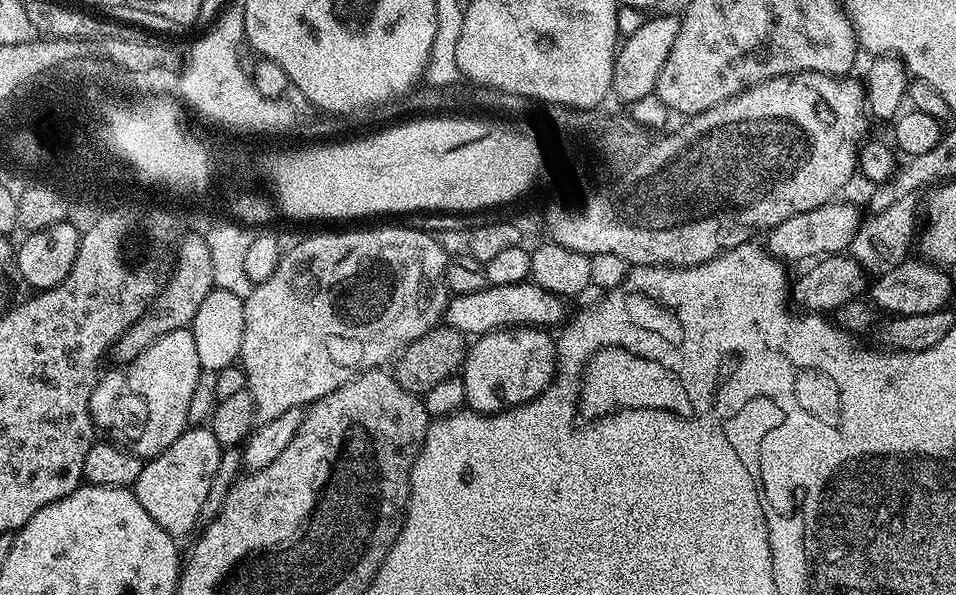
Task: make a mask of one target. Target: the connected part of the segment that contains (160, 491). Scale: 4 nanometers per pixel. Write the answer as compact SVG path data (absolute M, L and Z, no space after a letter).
M189 427L169 448L162 450L162 454L151 457L145 463L142 474L138 474L138 482L134 486L138 502L142 502L146 514L150 514L150 518L154 518L154 522L158 522L158 526L162 526L162 530L169 532L173 538L181 538L200 524L202 502L206 502L206 494L210 494L210 482L214 482L221 451L222 445L218 438L214 438L211 427Z

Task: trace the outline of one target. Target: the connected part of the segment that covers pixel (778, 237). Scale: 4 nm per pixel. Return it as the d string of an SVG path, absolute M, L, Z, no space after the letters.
M831 200L814 210L796 212L792 218L771 229L766 238L769 255L782 262L796 262L845 253L852 245L854 234L860 229L862 215L854 205L838 201Z

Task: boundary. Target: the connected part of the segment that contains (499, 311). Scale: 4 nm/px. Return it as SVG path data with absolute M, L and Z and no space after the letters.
M531 282L486 286L474 294L453 295L444 310L442 320L445 325L468 338L485 336L488 332L495 332L497 328L548 330L553 327L551 324L559 325L565 319L564 304L565 301L561 297L550 294Z

